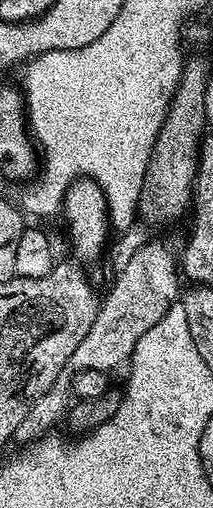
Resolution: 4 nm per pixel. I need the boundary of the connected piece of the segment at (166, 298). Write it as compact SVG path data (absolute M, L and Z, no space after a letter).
M154 238L140 247L140 250L129 259L128 266L118 270L114 277L116 278L114 285L110 288L110 293L101 297L98 313L96 314L96 322L92 322L92 327L89 328L88 334L84 334L80 346L76 346L76 350L72 350L72 358L68 358L68 362L63 366L61 374L58 375L58 380L44 395L36 398L36 402L28 410L24 422L18 427L16 436L19 441L22 439L26 440L22 442L33 442L39 439L43 434L49 433L53 429L50 427L61 416L63 419L67 415L68 405L72 400L72 377L74 373L80 370L100 370L107 374L113 373L113 368L120 367L122 363L125 365L135 355L140 338L144 338L144 334L148 334L148 330L152 330L156 326L156 322L160 322L160 318L164 318L164 314L168 314L168 310L179 303L180 260L176 255L176 248L174 252L173 246L165 244L162 240Z

